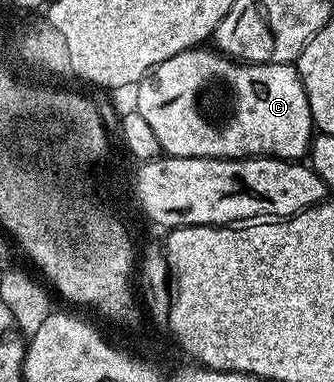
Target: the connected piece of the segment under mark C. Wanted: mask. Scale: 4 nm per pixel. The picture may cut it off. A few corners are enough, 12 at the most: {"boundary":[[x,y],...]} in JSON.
{"boundary":[[184,49],[135,112],[170,157],[312,148],[292,63]]}

